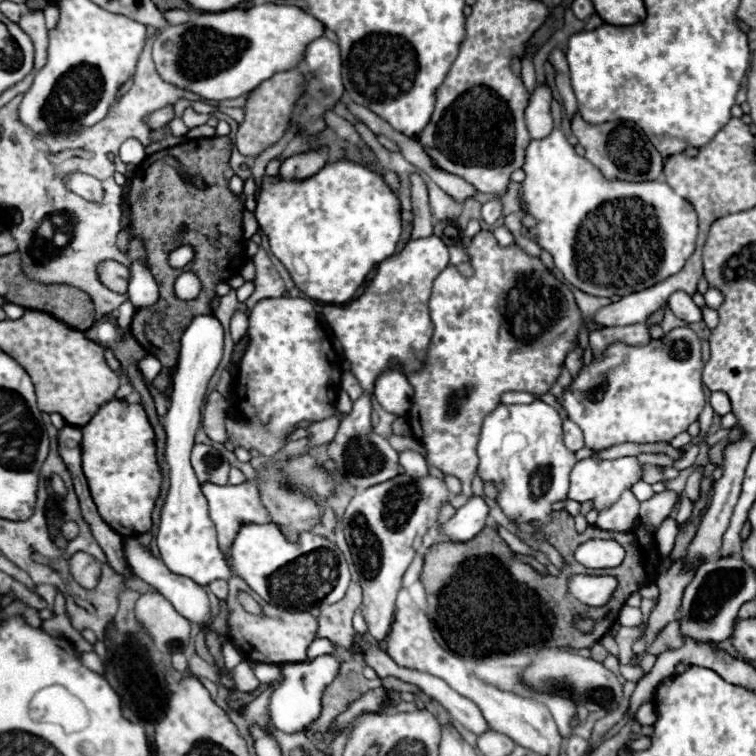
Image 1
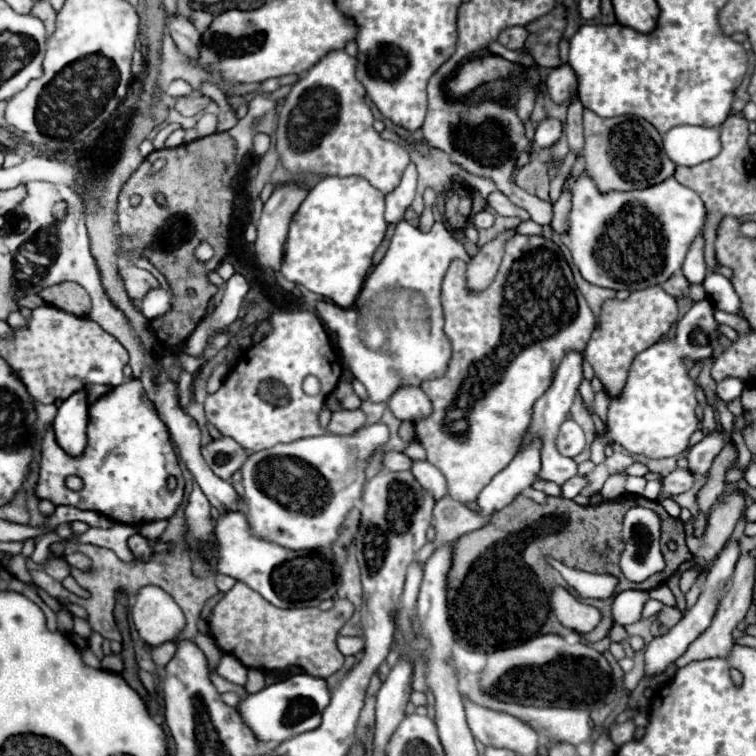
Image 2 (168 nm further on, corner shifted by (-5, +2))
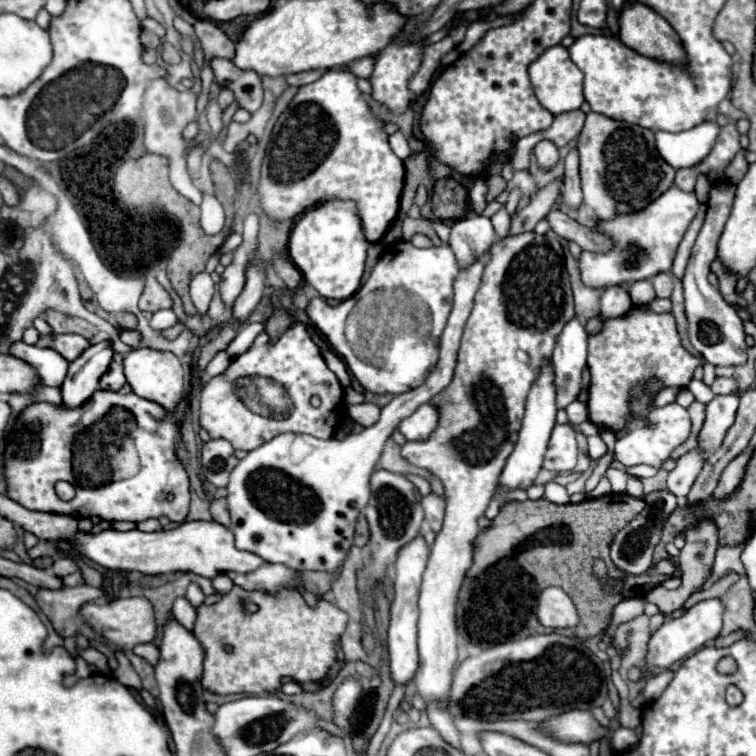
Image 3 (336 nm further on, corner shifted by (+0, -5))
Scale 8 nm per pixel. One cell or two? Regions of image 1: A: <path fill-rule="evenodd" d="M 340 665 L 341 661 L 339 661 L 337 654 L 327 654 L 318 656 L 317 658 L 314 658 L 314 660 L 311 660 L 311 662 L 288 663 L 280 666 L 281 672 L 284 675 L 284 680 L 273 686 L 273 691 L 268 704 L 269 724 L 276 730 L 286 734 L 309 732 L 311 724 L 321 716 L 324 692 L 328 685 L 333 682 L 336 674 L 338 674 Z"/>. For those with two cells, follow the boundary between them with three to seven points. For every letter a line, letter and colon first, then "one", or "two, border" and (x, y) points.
A: one

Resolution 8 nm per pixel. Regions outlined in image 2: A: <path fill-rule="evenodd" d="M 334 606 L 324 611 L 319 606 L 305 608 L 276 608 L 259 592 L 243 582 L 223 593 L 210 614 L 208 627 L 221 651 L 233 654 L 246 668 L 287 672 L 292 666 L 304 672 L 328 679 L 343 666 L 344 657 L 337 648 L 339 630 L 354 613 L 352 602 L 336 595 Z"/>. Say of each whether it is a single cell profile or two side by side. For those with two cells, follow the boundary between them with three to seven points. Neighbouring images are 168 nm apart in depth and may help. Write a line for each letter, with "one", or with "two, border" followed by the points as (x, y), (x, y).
A: one

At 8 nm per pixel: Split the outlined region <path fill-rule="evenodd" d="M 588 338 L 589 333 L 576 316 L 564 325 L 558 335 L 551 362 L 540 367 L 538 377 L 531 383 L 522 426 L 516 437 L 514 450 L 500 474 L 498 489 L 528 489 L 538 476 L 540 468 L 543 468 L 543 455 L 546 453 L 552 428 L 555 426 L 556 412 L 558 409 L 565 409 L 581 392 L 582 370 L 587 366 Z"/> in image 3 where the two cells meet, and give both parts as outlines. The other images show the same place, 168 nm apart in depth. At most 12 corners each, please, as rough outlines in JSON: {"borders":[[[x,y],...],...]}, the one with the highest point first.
{"borders":[[[578,317],[556,340],[559,409],[577,399],[587,366],[589,333]],[[551,362],[540,367],[498,489],[528,489],[555,426]]]}

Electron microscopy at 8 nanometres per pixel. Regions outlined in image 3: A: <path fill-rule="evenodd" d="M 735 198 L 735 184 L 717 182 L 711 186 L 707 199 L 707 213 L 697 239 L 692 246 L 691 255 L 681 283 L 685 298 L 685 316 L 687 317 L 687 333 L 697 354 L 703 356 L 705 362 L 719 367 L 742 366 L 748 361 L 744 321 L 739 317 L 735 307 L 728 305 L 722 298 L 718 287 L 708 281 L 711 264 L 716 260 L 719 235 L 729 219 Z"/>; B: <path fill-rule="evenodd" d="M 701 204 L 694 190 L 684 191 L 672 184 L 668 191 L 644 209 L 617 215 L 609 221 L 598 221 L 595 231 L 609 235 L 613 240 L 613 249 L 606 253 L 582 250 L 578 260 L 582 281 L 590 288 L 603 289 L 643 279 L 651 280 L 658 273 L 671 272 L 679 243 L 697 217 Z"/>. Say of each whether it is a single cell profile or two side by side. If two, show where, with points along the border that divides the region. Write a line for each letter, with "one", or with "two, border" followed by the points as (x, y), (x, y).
A: one
B: one

